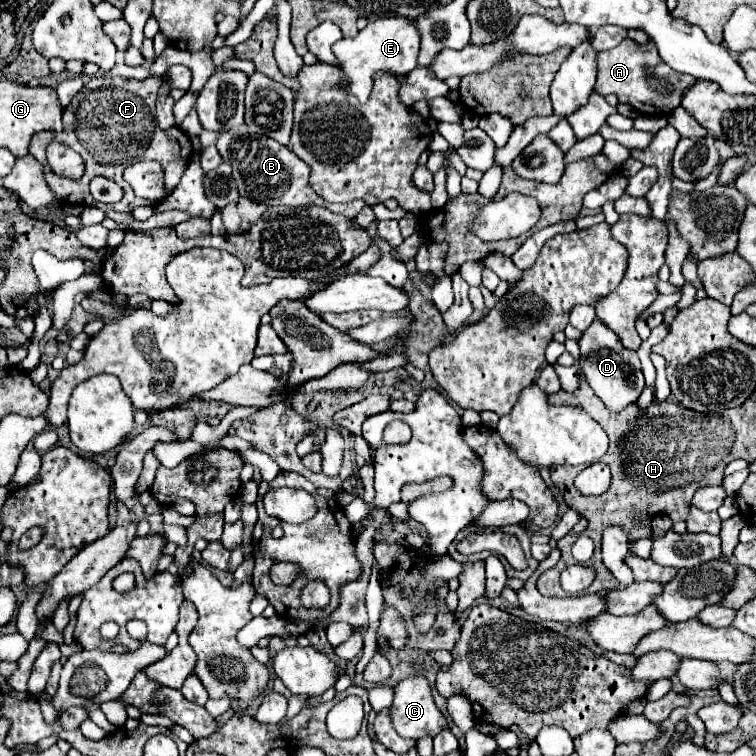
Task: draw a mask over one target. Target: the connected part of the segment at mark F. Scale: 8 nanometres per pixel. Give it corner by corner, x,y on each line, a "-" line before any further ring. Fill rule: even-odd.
151,76
145,80
135,78
93,78
89,80
77,96
71,100
71,104
63,112
63,130
61,132
37,132
29,144
29,154
37,158
37,162
43,166
43,174
47,180
47,186
55,194
55,198
63,204
77,204
77,206
99,206
101,210
119,210
119,212
133,212
135,206
149,204
147,200
141,200
135,196
135,192
125,184
123,170
131,162
141,160
157,160
165,170
165,188
167,192
173,192
173,188
179,184
189,158
191,158
191,144
185,132
179,128
159,130
155,124
155,100
157,90
161,86
159,76
-
57,138
63,144
69,144
75,152
83,156
85,162
85,174
79,180
73,178
61,178
57,176
45,158
45,146
-
93,176
105,176
115,180
123,190
125,196
117,204
93,204
93,196
89,192
89,180

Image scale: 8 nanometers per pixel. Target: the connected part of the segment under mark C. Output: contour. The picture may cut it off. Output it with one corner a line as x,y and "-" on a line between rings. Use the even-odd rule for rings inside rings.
413,674
407,676
405,680
401,680
395,686
395,700
393,700
393,726
399,732
399,736
403,738
423,738
425,734
435,736
441,728
447,728
447,720
445,716
439,712
439,708
435,706
433,700
433,688
429,684
429,680
421,674

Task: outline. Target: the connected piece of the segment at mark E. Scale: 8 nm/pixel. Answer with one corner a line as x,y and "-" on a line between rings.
401,16
379,18
367,24
355,38
341,38
333,44
333,54
339,60
339,68
343,72
345,84
341,86
345,92
365,102
373,88
373,76
377,72
387,72
393,76
409,74
417,66
417,52
419,52
419,34
415,30
413,20

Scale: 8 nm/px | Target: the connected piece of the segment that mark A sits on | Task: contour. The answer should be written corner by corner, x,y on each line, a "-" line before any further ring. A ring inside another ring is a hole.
625,38
613,50
605,50
605,52
597,54
597,84
595,84
595,92
601,94
601,96
615,94
619,98
619,102
633,106
639,114
645,114
645,116
669,114
671,110
675,110
679,106
679,102
681,102
683,92
691,84
693,84
693,78
675,72
659,58
657,48
655,48
653,42
647,42
647,44
639,46
631,38
-
649,76
669,82
671,84
671,92
657,92
649,84

